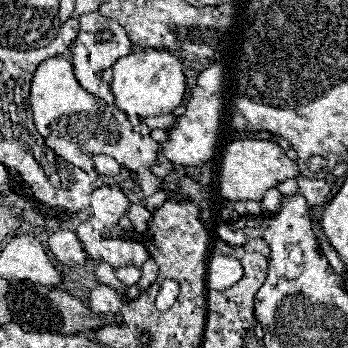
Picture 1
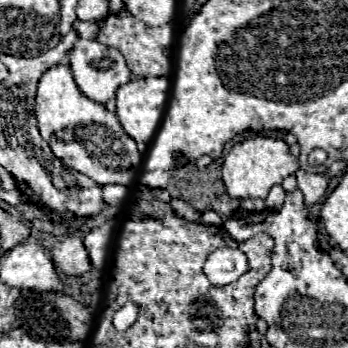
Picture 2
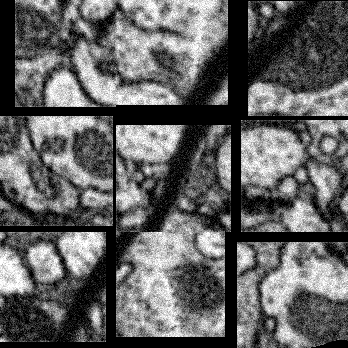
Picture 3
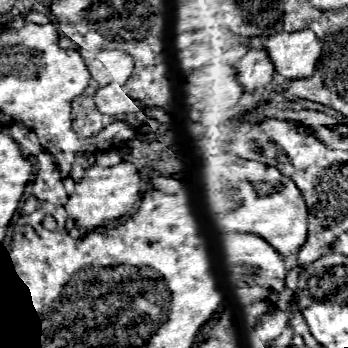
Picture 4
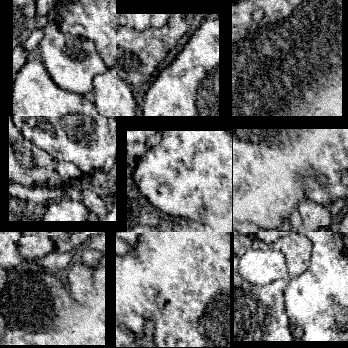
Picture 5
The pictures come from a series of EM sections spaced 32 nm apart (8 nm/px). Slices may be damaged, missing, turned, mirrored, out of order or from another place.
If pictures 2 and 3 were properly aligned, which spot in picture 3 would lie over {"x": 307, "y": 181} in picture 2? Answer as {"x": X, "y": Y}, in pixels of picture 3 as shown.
{"x": 321, "y": 171}

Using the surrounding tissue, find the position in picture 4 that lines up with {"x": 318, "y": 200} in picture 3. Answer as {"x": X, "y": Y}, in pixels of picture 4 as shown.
{"x": 52, "y": 167}

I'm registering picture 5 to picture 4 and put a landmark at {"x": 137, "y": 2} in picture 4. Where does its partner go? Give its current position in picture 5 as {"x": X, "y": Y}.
{"x": 220, "y": 333}

